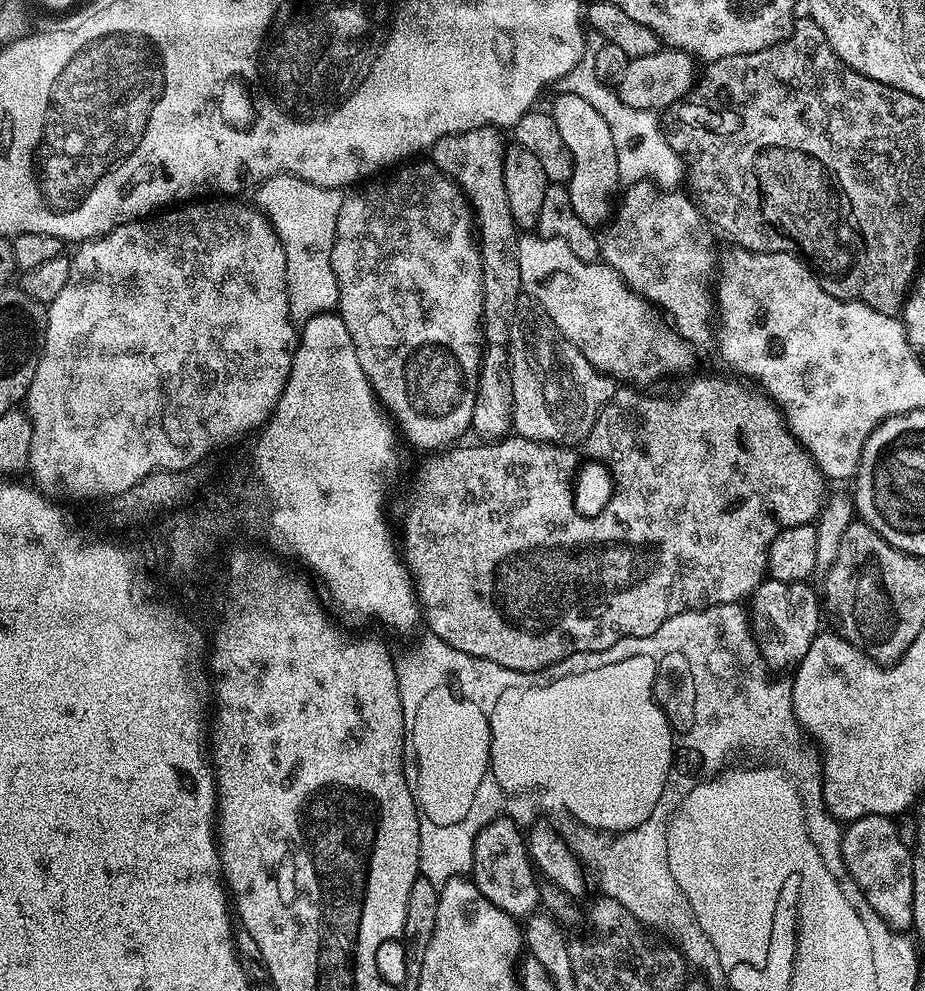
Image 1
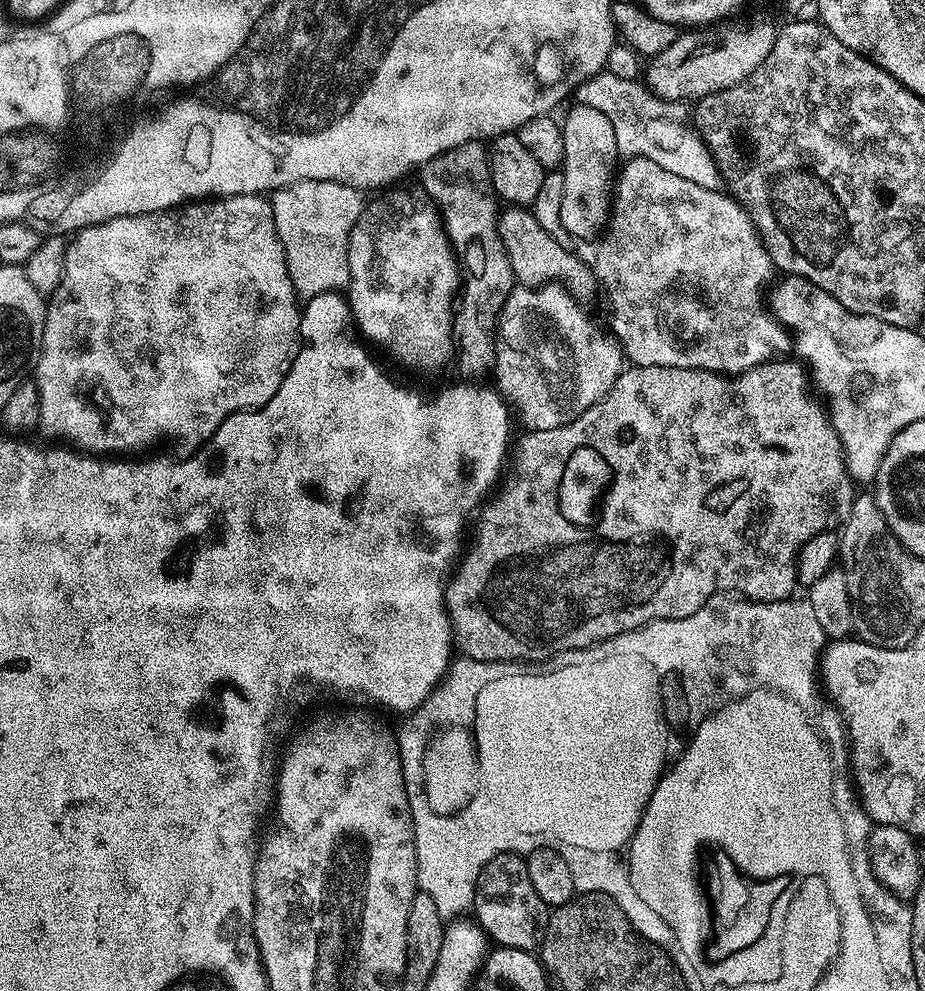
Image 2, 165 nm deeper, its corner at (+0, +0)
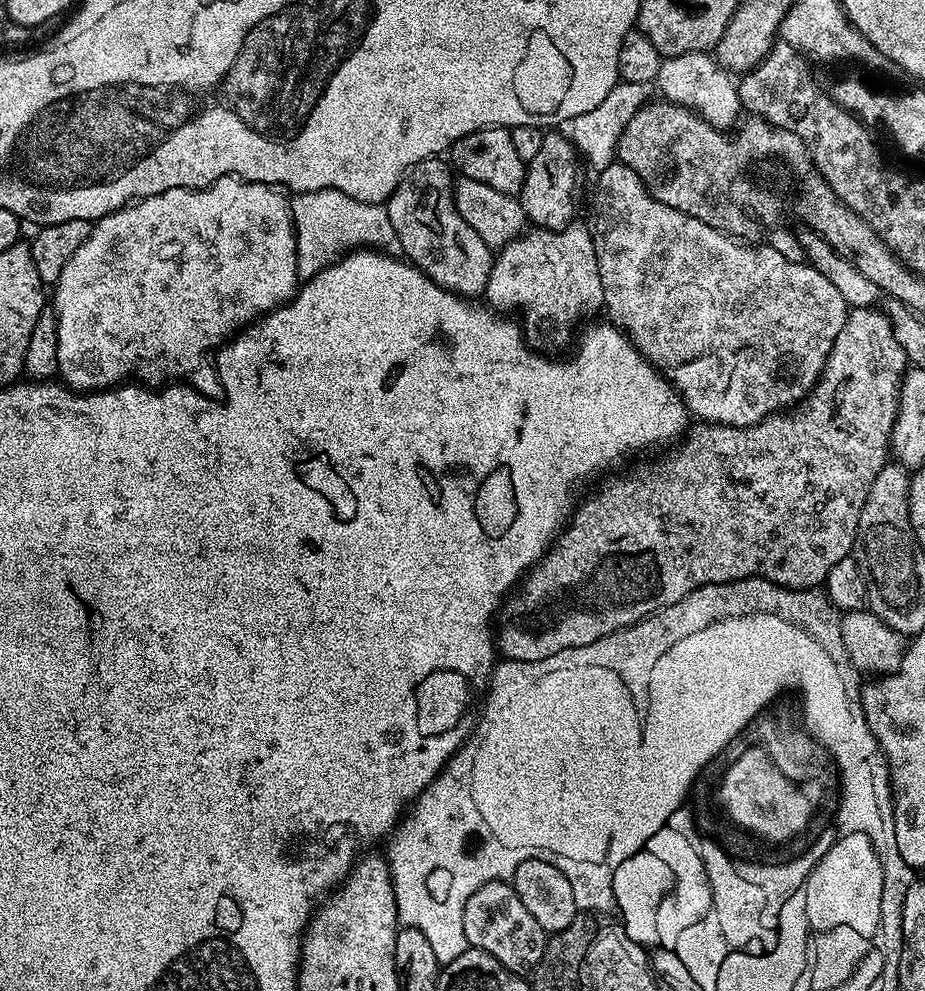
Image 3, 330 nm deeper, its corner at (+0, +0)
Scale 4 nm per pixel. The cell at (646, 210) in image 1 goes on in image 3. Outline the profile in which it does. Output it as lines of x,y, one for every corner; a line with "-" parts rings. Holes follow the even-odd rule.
613,162
607,169
599,173
595,177
596,189
592,192
592,224
590,223
592,241
596,247
596,257
598,258
598,270
600,271
600,277
602,278
602,286
604,287
604,306
603,311
608,312
607,319
611,323
615,324
625,336
631,340
633,346
635,346
640,353
653,364
654,367
660,372
663,372
668,377
673,388
680,393
680,396
684,400
684,403
688,406
688,411
693,417
699,418
701,421
709,422
712,424
724,424
727,428
755,428
756,425
761,424
767,416
779,413
781,410
791,409
793,406
799,405
801,401
805,399
811,393
812,389
815,388
817,380
820,375
824,372
824,367
828,361
828,355
830,350
834,346
834,342
838,338
838,332
842,330
842,326
846,322
850,311
850,305
847,304
842,298
842,294
838,292
837,287
830,282
830,279
826,278
825,275
820,274
818,270
811,267
807,262
800,262
795,264
792,260
787,260
782,253
776,248
747,248
747,243
741,242
739,239
733,238
728,235
727,232
720,232
714,226
710,226
706,222
702,222
698,218
693,216
687,216
682,214
682,210
674,210
670,206
666,206
662,202
658,202
655,198
648,193
648,188
638,178
638,174
634,174
634,170
630,170
630,166
621,164
619,162

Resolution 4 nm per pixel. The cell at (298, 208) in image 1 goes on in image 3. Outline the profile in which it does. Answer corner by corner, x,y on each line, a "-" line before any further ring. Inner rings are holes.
337,188
301,192
291,197
292,225
296,227
296,275
307,278
328,268
345,253
384,250
396,239
384,204
367,204
350,198

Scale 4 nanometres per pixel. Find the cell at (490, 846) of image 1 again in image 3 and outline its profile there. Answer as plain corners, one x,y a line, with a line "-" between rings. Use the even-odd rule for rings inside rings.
491,880
486,886
478,886
478,890
470,894
470,902
466,902
462,926
471,947
494,954
494,958
511,972
531,973
544,957
546,934
530,915
530,910
526,910
522,898
518,898
509,881

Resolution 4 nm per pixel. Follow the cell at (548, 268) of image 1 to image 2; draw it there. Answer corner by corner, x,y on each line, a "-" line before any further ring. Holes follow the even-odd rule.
507,205
497,215
496,229
502,238
503,248
511,262
513,277
525,287
536,287
547,282
564,282
580,270
580,262
569,248
554,241
537,224
531,209
521,205

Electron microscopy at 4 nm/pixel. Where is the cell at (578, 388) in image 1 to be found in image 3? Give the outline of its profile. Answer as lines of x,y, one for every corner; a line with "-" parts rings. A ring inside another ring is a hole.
573,222
557,232
545,228
532,228
495,253
483,299
488,300
489,309
501,314
521,312
524,315
522,331
529,345
564,344
568,339
571,341
577,331
576,323
583,316
592,316
596,311
599,313
603,309
604,287
598,270
592,233
587,227
579,228
578,224

